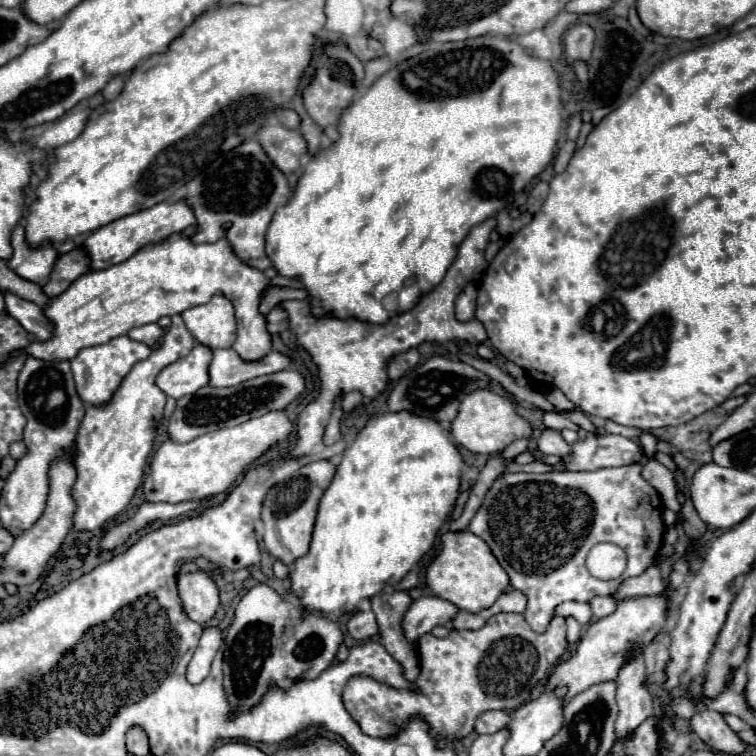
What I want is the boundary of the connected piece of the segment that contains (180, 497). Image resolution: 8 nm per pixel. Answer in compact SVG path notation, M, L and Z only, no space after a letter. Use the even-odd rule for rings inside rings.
M270 411L262 417L250 419L240 427L224 427L224 431L212 431L212 435L200 435L188 443L164 441L150 461L150 475L144 479L146 501L158 503L182 503L198 501L208 495L230 489L236 477L254 463L268 447L286 439L292 431L292 423L280 411Z

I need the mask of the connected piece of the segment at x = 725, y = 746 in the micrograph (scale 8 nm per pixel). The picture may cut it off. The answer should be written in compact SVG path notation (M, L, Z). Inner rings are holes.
M696 703L696 709L698 713L692 717L690 725L710 749L726 755L744 755L744 741L724 723L720 713L708 711L702 703Z

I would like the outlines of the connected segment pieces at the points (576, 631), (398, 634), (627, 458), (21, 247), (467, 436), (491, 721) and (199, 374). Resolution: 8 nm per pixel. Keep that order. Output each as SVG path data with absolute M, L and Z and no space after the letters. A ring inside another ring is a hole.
M566 617L566 625L568 625L568 641L570 641L570 649L572 649L574 643L580 639L582 625L574 617Z
M406 591L380 593L372 597L372 611L376 613L376 619L378 619L380 641L394 655L394 659L402 663L406 679L416 681L420 675L416 645L406 639L402 629L402 619L410 605L412 605L412 599Z
M588 433L586 441L576 441L572 445L572 455L564 459L568 471L596 471L602 467L620 467L620 465L632 465L642 459L642 447L626 437L620 435L600 435L594 437Z
M20 221L12 231L12 249L14 253L8 259L8 267L22 279L42 287L48 281L48 275L56 261L54 247L48 245L40 249L30 249L24 239L24 223Z
M476 389L462 399L458 415L452 421L450 433L452 433L452 439L458 445L466 447L468 451L496 455L496 453L502 453L504 447L508 447L516 437L530 437L532 427L528 421L516 415L512 403L506 397L500 397L488 389Z
M486 711L476 721L476 731L478 733L496 733L508 725L508 719L510 719L510 715L506 711Z
M196 345L186 357L160 371L156 377L158 389L174 399L198 391L208 383L208 359L212 359L212 351L206 345Z

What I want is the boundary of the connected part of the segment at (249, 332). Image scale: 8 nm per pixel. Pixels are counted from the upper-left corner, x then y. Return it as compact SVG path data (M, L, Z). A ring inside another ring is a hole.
M180 233L170 235L162 243L148 245L142 251L138 251L134 257L130 257L124 263L112 265L102 271L90 271L76 279L62 295L54 297L48 301L48 305L42 309L46 319L54 325L52 337L46 341L30 341L26 347L16 349L10 353L10 359L18 355L28 355L34 359L42 361L70 361L74 359L82 349L92 347L92 345L102 345L108 343L114 337L126 335L132 327L140 327L146 323L154 323L160 317L176 315L186 311L188 307L208 303L210 297L214 295L224 295L226 299L232 301L234 311L236 311L236 321L238 321L238 335L232 345L232 349L246 361L258 361L270 353L270 333L266 331L266 321L258 313L258 303L260 303L260 293L268 285L268 279L264 277L262 271L248 267L246 263L240 263L236 255L232 255L232 249L228 247L226 239L220 239L216 243L202 243L194 245L188 237L182 237Z

